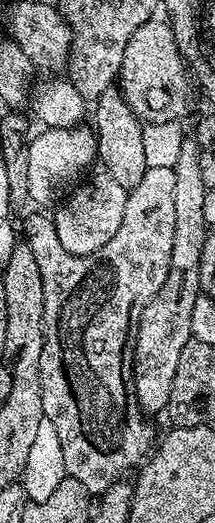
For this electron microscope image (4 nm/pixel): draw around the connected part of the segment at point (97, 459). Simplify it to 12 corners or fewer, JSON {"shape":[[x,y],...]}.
{"shape":[[175,174],[85,256],[23,221],[42,274],[44,418],[105,492],[153,451],[132,391],[174,250]]}

